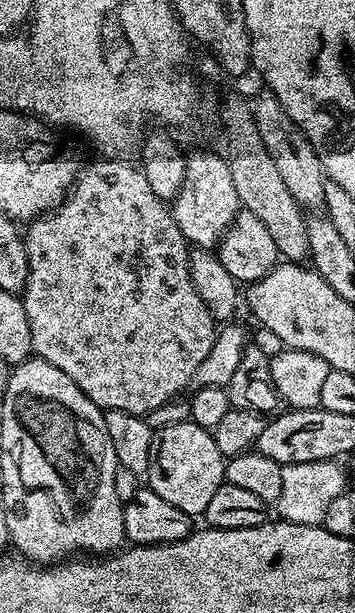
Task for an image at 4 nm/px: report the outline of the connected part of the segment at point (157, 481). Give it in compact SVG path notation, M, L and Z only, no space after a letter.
M191 419L184 420L173 421L156 430L147 485L155 491L155 495L167 499L167 503L179 507L179 511L188 517L197 519L207 511L207 503L211 503L215 491L226 484L227 458L219 451L219 447L215 447L215 439L210 430L199 427Z

